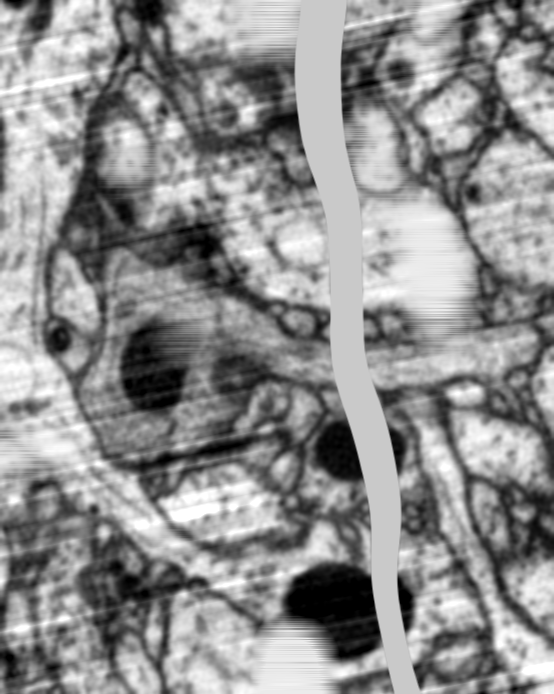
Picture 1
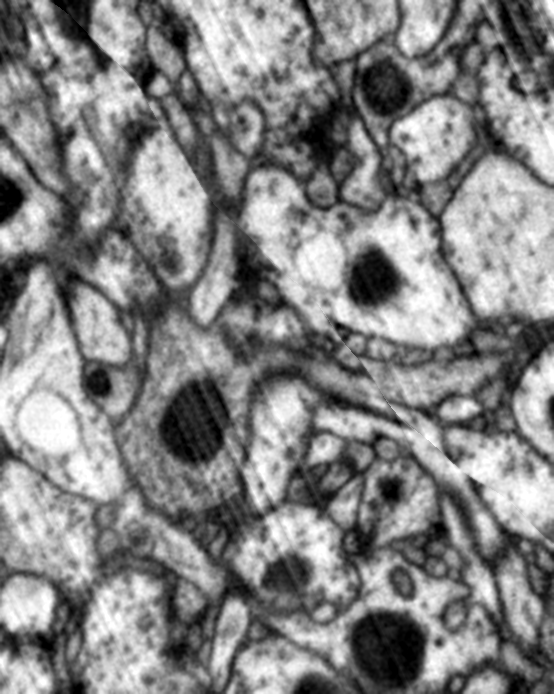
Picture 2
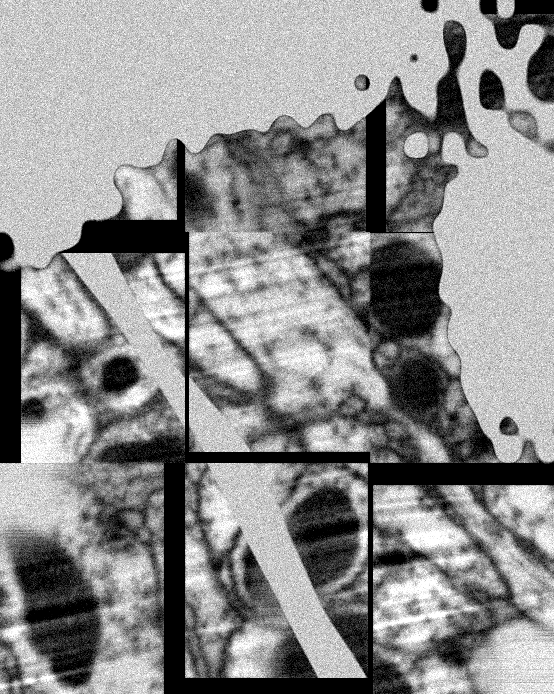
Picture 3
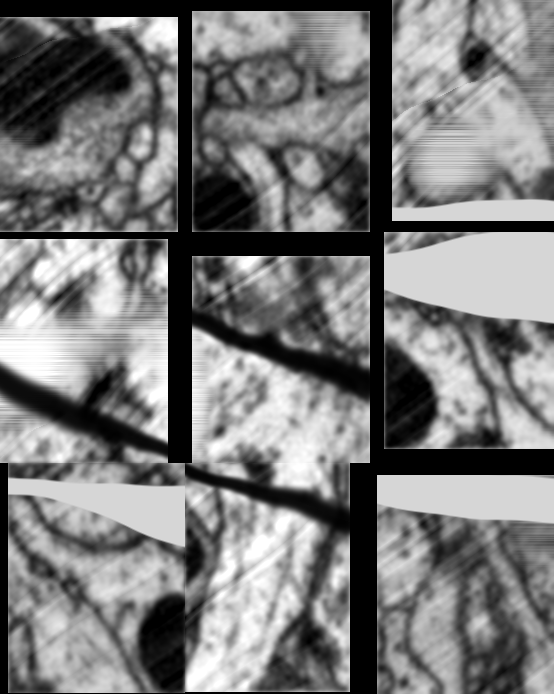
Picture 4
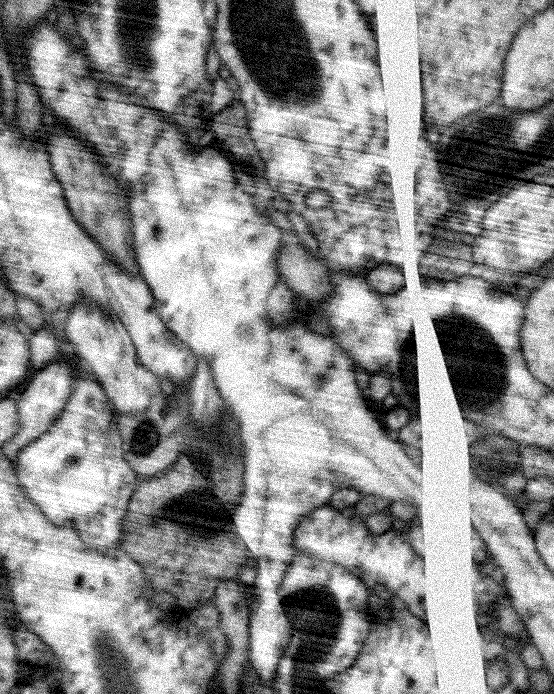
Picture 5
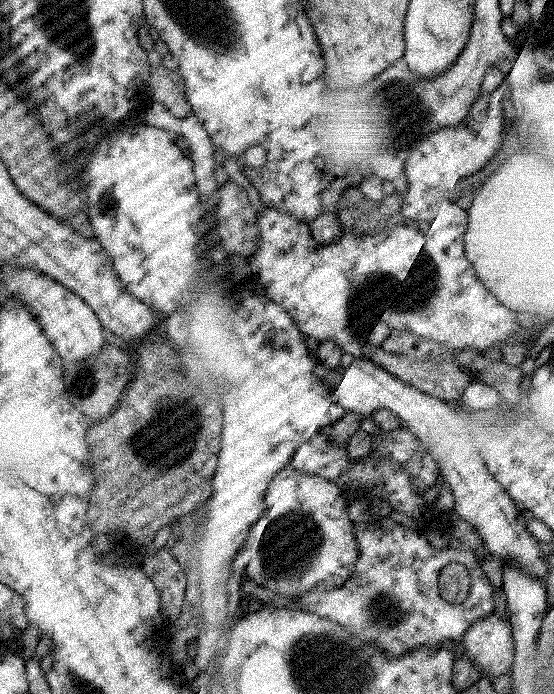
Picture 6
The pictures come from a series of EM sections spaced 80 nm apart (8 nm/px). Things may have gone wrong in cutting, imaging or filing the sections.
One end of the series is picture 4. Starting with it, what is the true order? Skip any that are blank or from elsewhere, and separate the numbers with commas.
4, 1, 2, 6, 5, 3

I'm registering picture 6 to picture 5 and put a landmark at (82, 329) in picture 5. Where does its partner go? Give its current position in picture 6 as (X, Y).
(11, 272)

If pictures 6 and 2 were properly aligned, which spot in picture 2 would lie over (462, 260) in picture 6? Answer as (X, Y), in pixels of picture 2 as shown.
(441, 267)

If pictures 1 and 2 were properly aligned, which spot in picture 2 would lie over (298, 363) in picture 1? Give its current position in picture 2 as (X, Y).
(344, 406)

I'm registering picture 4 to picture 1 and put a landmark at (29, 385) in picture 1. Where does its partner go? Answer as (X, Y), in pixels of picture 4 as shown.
(480, 87)

